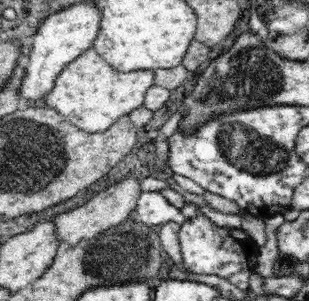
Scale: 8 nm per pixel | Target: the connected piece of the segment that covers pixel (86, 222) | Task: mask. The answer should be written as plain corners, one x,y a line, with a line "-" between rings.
131,176
103,191
96,192
89,196
83,205
60,213
51,219
51,222
55,224
55,236
60,239
60,243
69,246
93,239
101,231
126,220
131,215
131,211
136,209
139,195
141,195
141,182

